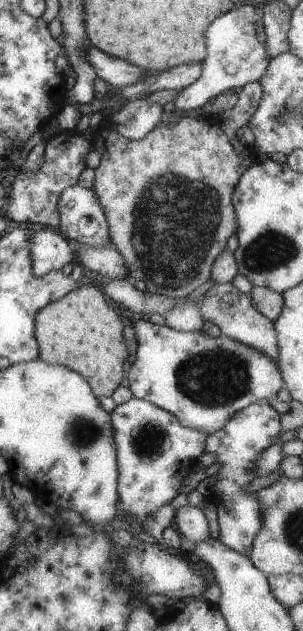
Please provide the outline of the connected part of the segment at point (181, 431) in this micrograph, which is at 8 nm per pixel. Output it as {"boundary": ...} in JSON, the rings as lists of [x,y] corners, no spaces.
{"boundary":[[[134,397],[115,406],[109,414],[117,451],[117,494],[125,513],[122,519],[141,527],[148,515],[179,493],[178,486],[194,471],[198,457],[204,453],[207,435],[181,425],[169,411]]]}

